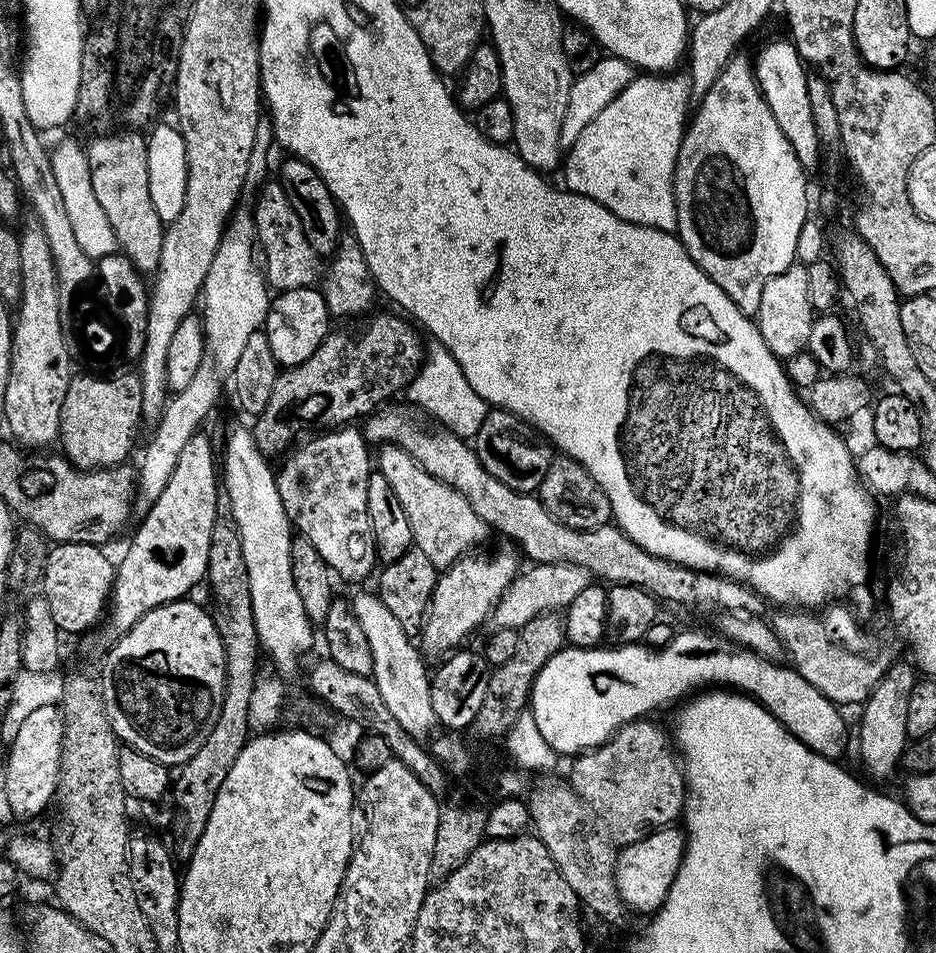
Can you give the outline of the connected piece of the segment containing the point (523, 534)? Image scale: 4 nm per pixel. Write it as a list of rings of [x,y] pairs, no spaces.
[[[389,402],[377,408],[363,421],[362,431],[369,445],[396,444],[406,450],[406,454],[420,463],[422,470],[426,470],[446,486],[458,490],[458,494],[462,494],[462,498],[470,502],[470,510],[474,510],[474,514],[478,514],[478,518],[482,518],[482,522],[486,522],[493,533],[501,532],[502,535],[509,536],[513,540],[511,543],[521,553],[524,551],[532,562],[582,566],[597,581],[608,580],[609,585],[636,584],[660,602],[669,600],[672,604],[697,604],[700,608],[720,608],[724,612],[756,614],[761,611],[761,597],[748,585],[728,580],[714,572],[695,572],[692,568],[658,558],[642,550],[642,546],[638,546],[621,528],[611,523],[594,530],[574,530],[558,522],[558,518],[554,518],[546,510],[539,495],[510,490],[510,486],[498,482],[498,478],[494,478],[494,474],[490,474],[482,466],[482,462],[476,457],[475,447],[467,439],[460,439],[449,430],[435,432],[434,429],[427,428],[407,403],[396,403],[400,402]]]

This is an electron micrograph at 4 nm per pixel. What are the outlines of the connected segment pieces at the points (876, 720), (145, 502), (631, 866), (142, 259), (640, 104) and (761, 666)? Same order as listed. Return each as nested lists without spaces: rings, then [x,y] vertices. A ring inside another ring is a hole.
[[[896,662],[884,677],[874,686],[868,700],[862,705],[864,713],[860,716],[860,756],[864,759],[864,768],[876,780],[884,780],[892,776],[901,767],[906,749],[910,744],[910,737],[906,730],[906,710],[910,707],[910,690],[914,690],[918,679],[918,672],[911,663]]]
[[[239,212],[229,219],[214,254],[214,262],[210,262],[210,270],[204,279],[202,323],[207,344],[206,356],[210,362],[203,363],[191,379],[190,386],[175,393],[164,405],[155,425],[156,433],[140,460],[140,468],[138,467],[134,497],[137,513],[148,512],[150,506],[154,506],[158,494],[166,490],[166,482],[170,482],[170,474],[174,474],[174,466],[178,466],[182,446],[186,446],[186,442],[197,433],[199,428],[196,427],[211,414],[212,407],[220,396],[220,372],[232,373],[234,366],[238,366],[238,357],[250,339],[250,334],[261,331],[264,319],[268,317],[270,289],[258,263],[256,225],[249,213],[247,216],[246,213]]]
[[[669,826],[651,832],[633,844],[625,844],[619,849],[616,859],[616,885],[620,897],[629,909],[636,912],[655,914],[666,902],[670,886],[680,870],[684,858],[686,837],[679,827]]]
[[[116,130],[100,135],[104,136],[86,144],[91,185],[98,205],[102,206],[106,221],[110,222],[119,251],[130,258],[137,272],[155,273],[166,226],[158,218],[158,210],[154,210],[154,202],[150,198],[147,139],[136,130]]]
[[[640,74],[578,134],[562,160],[563,187],[618,214],[626,222],[676,232],[678,214],[672,189],[676,155],[690,116],[689,77]]]
[[[680,632],[676,637],[673,635],[666,644],[660,647],[649,647],[643,643],[621,644],[619,646],[597,646],[595,648],[573,648],[565,646],[561,652],[554,654],[546,662],[546,666],[542,666],[542,670],[537,674],[536,681],[532,684],[532,695],[530,697],[530,711],[534,722],[538,726],[538,730],[542,730],[542,738],[546,738],[546,742],[561,757],[575,757],[577,754],[588,751],[589,748],[597,748],[599,744],[605,744],[614,733],[623,728],[625,724],[632,723],[647,717],[648,712],[652,712],[655,708],[664,708],[667,704],[672,704],[675,700],[683,701],[685,698],[691,697],[693,694],[699,693],[701,690],[707,689],[709,686],[723,686],[728,690],[735,690],[737,693],[745,696],[751,696],[756,703],[764,707],[764,710],[772,715],[773,720],[779,720],[781,728],[785,728],[791,735],[797,736],[805,747],[812,752],[818,753],[822,758],[840,758],[844,752],[844,731],[847,730],[848,724],[844,721],[841,709],[830,698],[826,698],[826,694],[822,694],[814,686],[810,686],[810,682],[806,682],[806,678],[802,678],[802,674],[796,672],[795,667],[789,666],[784,662],[773,662],[766,659],[765,656],[759,656],[757,652],[752,652],[749,648],[741,648],[739,644],[734,644],[730,640],[725,640],[719,634],[711,636],[708,632]]]

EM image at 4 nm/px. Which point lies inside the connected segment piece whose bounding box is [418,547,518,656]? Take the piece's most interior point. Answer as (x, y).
(466, 593)

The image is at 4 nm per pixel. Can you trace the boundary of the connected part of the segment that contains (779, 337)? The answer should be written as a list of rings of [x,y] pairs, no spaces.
[[[795,263],[782,274],[774,274],[766,286],[762,286],[762,302],[758,306],[754,317],[760,327],[763,340],[775,356],[787,360],[807,349],[810,338],[810,326],[814,313],[810,306],[810,285],[806,276],[808,269],[802,263]]]

